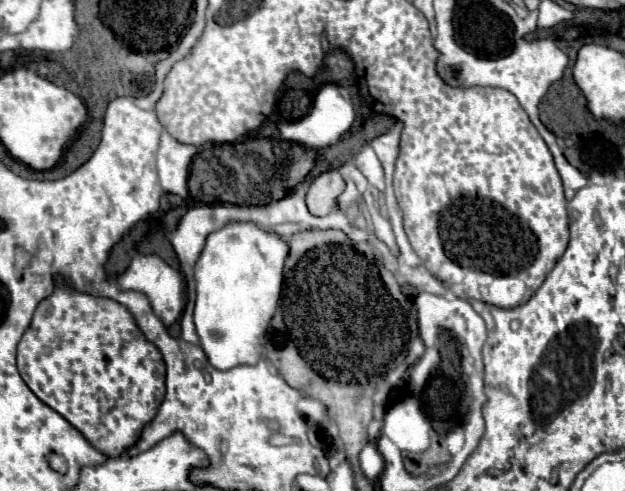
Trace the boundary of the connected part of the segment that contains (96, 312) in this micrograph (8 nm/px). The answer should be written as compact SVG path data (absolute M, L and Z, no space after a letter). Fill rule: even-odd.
M58 282L52 296L38 304L32 324L18 344L18 370L44 404L78 428L96 450L112 458L124 454L138 440L140 430L154 418L166 392L164 360L156 346L142 336L130 312L108 298L76 294L62 282Z

